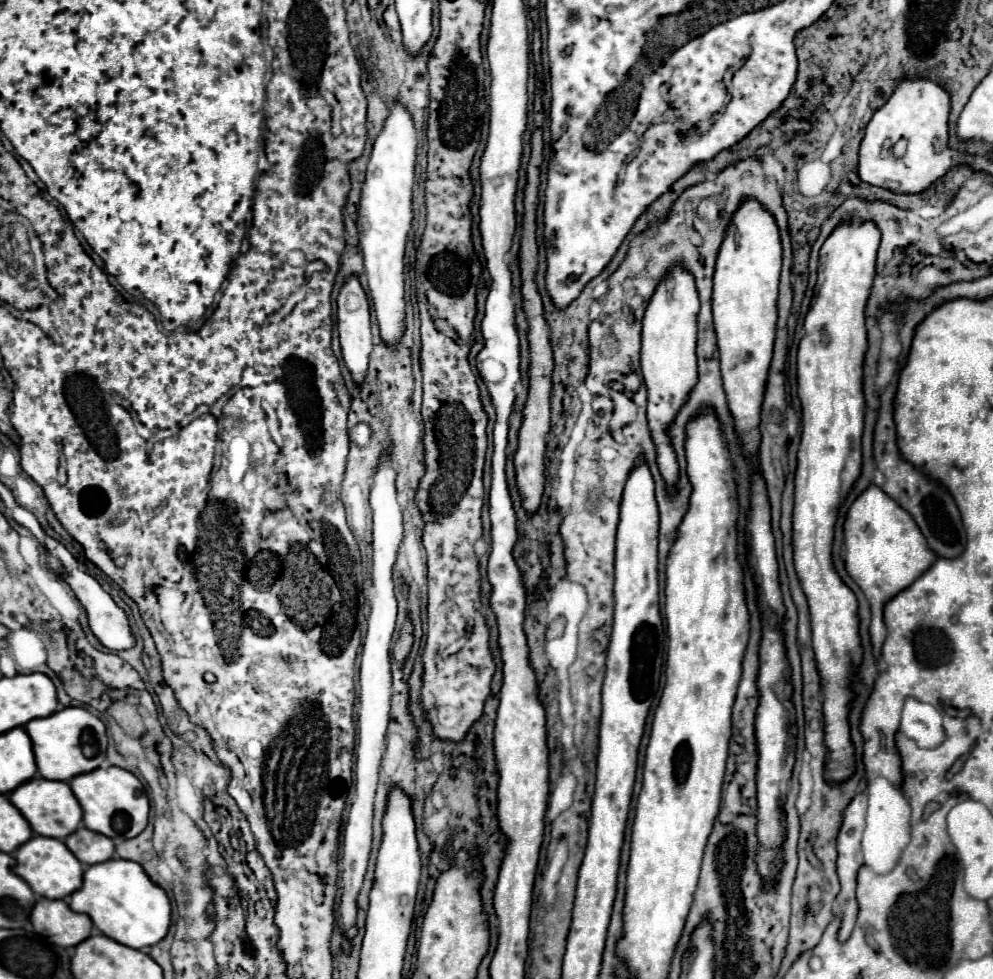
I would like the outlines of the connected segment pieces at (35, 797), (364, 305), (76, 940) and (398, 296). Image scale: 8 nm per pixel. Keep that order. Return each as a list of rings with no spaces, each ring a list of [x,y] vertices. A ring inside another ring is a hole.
[[[32,778],[26,784],[18,786],[10,794],[12,804],[22,812],[22,816],[30,822],[32,830],[40,836],[50,836],[64,840],[72,832],[76,832],[82,824],[82,806],[76,800],[74,792],[70,790],[68,782],[58,782],[58,780],[46,780],[46,778]]]
[[[352,276],[340,290],[338,296],[338,332],[340,332],[340,346],[342,346],[342,358],[346,368],[350,370],[356,388],[362,388],[366,370],[368,370],[368,360],[372,354],[372,334],[370,334],[370,304],[368,296],[364,294],[360,282],[356,276]]]
[[[42,898],[36,902],[30,920],[34,924],[34,932],[46,936],[46,940],[54,940],[54,944],[64,948],[80,944],[94,930],[90,916],[70,910],[64,900]]]
[[[402,104],[390,108],[384,130],[374,142],[372,156],[366,168],[366,180],[360,198],[358,232],[364,266],[368,276],[370,298],[380,328],[380,338],[388,346],[398,344],[406,330],[406,300],[404,300],[404,250],[412,228],[412,186],[416,166],[416,130],[412,116]]]

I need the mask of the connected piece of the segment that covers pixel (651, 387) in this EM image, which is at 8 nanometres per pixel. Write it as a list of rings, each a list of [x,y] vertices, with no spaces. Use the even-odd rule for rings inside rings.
[[[674,266],[668,276],[658,284],[642,322],[642,356],[640,370],[644,384],[648,388],[648,428],[656,446],[656,462],[658,470],[666,482],[666,492],[676,496],[678,482],[678,460],[672,446],[672,438],[668,436],[668,428],[672,426],[676,414],[688,400],[690,390],[698,382],[698,366],[696,366],[696,316],[700,310],[698,292],[694,278],[682,268]]]

